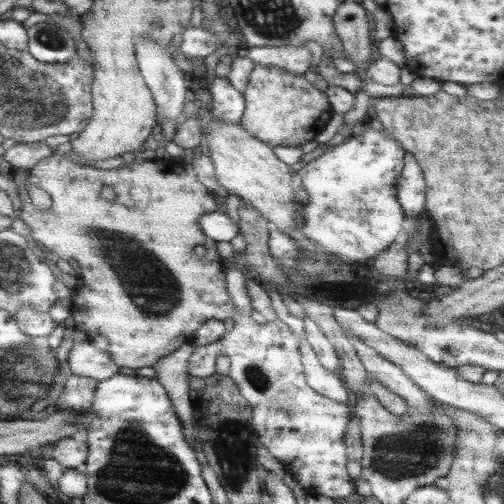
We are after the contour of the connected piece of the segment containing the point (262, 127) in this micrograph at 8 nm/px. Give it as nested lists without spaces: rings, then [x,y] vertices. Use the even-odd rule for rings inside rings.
[[[254,65],[242,95],[244,109],[238,125],[269,147],[301,147],[320,134],[332,113],[325,93],[315,87],[309,76],[291,75],[275,67]]]

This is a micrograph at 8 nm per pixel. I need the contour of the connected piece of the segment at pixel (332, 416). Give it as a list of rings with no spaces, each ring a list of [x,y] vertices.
[[[235,308],[231,330],[215,342],[195,346],[189,354],[187,373],[194,378],[205,379],[214,374],[215,360],[219,354],[229,358],[231,365],[226,376],[235,384],[239,395],[250,407],[250,428],[256,433],[258,442],[284,467],[291,478],[307,492],[324,496],[331,500],[343,500],[351,496],[357,488],[346,471],[347,455],[342,442],[343,433],[348,422],[350,404],[338,404],[313,392],[304,380],[302,363],[300,362],[297,336],[278,318],[274,322],[259,324],[251,317],[241,315]]]

